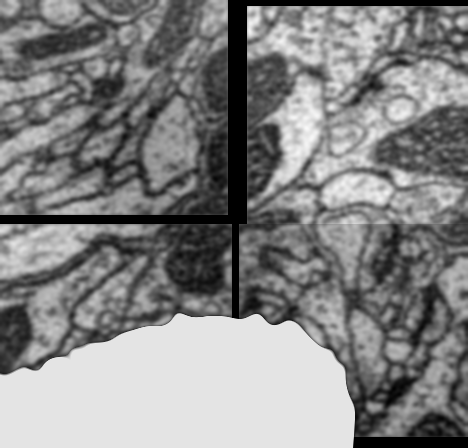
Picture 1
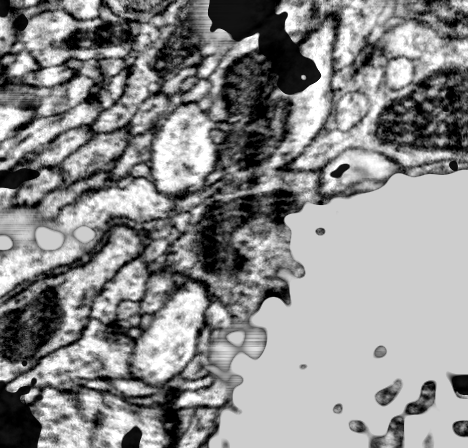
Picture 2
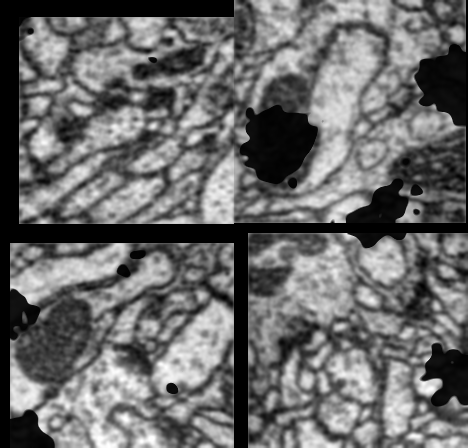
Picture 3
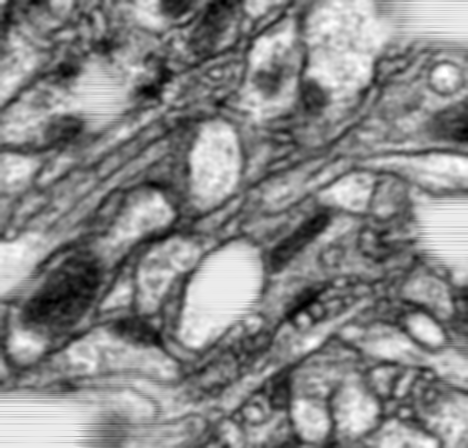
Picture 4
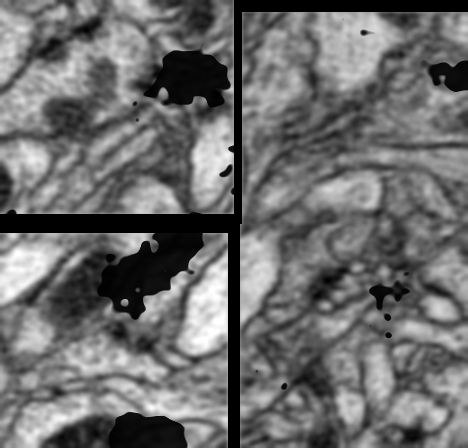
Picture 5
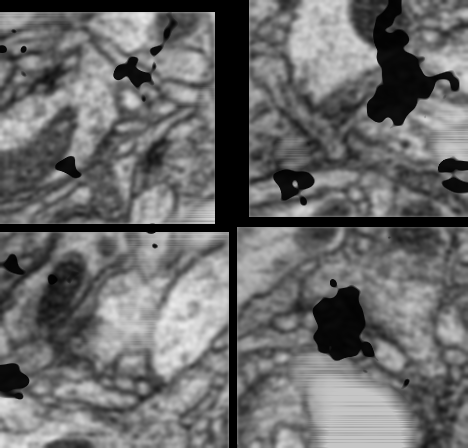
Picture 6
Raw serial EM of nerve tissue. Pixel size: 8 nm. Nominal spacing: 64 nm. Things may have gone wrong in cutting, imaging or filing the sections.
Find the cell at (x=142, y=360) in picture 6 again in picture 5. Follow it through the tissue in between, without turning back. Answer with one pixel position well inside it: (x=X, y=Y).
(x=169, y=326)

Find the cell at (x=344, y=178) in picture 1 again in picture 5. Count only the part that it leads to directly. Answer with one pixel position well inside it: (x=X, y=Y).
(x=356, y=192)

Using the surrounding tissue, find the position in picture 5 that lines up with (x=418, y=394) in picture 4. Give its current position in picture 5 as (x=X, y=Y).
(x=428, y=368)

